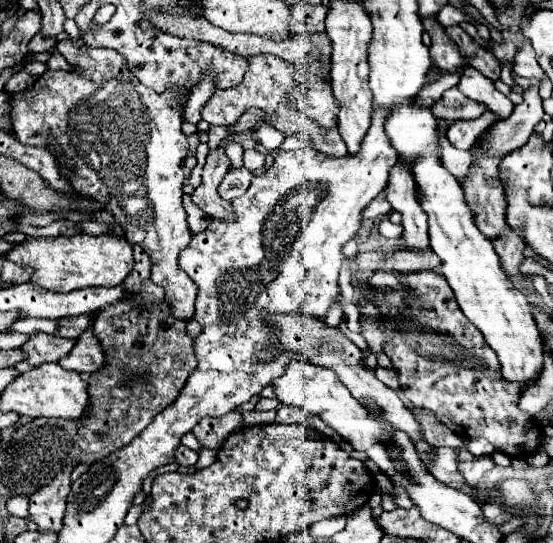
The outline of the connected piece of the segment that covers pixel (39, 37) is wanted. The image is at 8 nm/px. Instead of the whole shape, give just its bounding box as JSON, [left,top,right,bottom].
[28,33,56,52]

